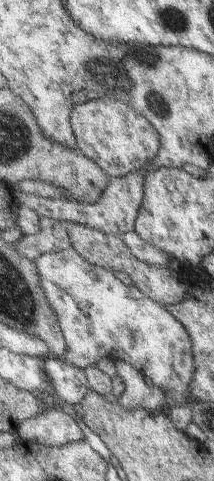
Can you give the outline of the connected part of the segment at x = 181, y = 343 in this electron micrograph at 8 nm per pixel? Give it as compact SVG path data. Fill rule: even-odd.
M58 251L36 259L43 289L56 311L64 336L67 353L64 359L82 370L98 364L102 358L129 362L166 394L166 406L185 405L191 398L191 384L196 372L193 340L184 323L170 309L152 300L134 285L127 285L114 271L93 265L80 251Z

